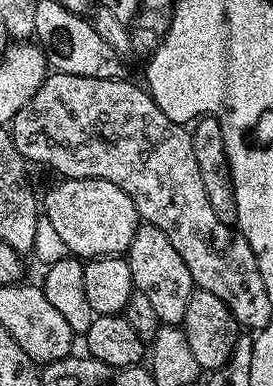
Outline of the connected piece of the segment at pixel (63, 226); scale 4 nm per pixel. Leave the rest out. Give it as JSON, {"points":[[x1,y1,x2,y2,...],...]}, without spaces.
{"points":[[61,178,59,182,45,199,43,196,42,211,66,241,69,252,84,261,97,256,123,256,142,222,134,201,110,181]]}

